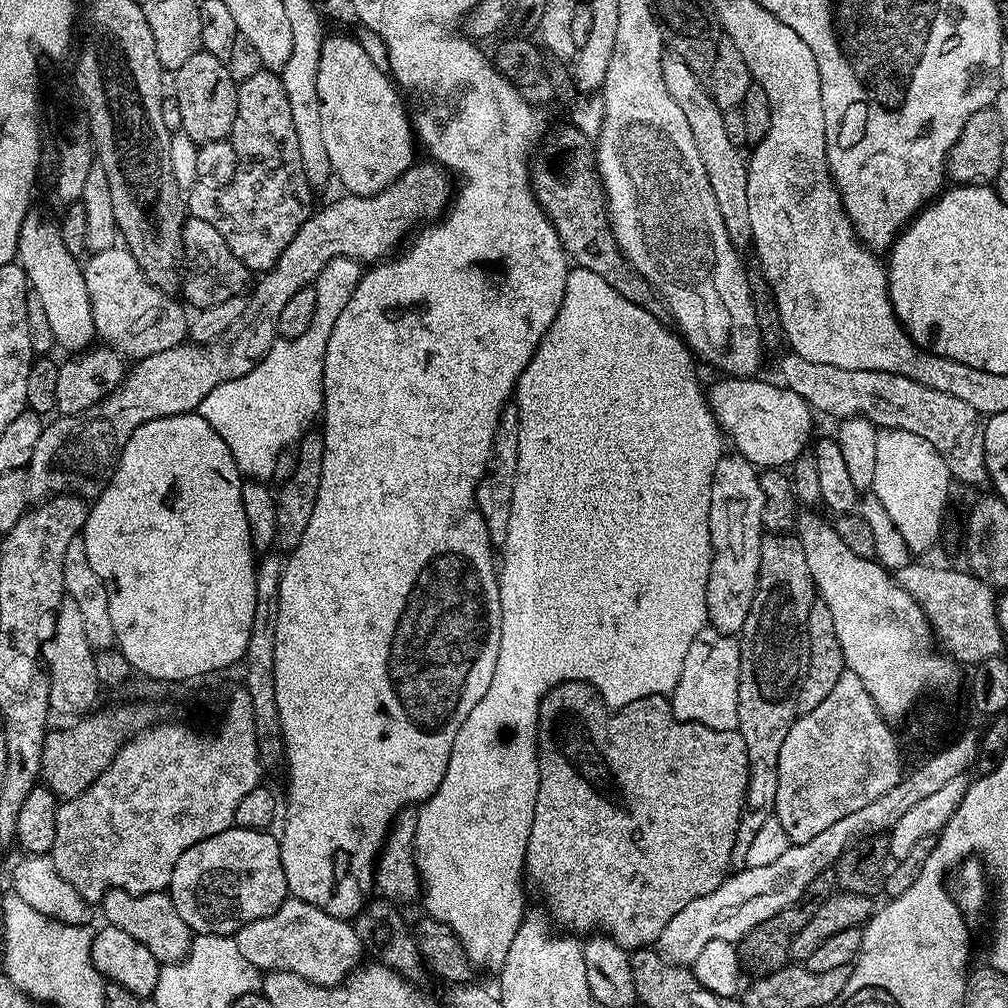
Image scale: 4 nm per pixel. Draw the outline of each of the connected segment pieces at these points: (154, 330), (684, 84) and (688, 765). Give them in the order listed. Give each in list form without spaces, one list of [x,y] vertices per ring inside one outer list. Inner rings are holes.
[[[117,246],[93,252],[83,261],[82,267],[96,335],[107,347],[137,361],[185,343],[190,321],[189,313],[184,313],[185,305],[179,299],[172,300],[176,298],[169,293],[155,288],[146,274],[142,274],[138,262],[134,262],[134,254],[130,254],[127,248]]]
[[[665,54],[662,62],[662,82],[666,82],[666,90],[670,90],[670,98],[678,102],[682,114],[686,114],[686,123],[690,126],[690,134],[694,134],[694,146],[698,146],[698,154],[702,154],[702,166],[706,166],[706,178],[710,178],[710,190],[714,190],[714,202],[718,202],[718,211],[722,214],[722,222],[726,224],[726,234],[730,234],[730,242],[737,250],[744,250],[752,244],[750,230],[750,210],[746,206],[746,178],[748,166],[745,153],[726,135],[724,112],[707,87],[702,85],[697,76],[682,58],[675,54]]]
[[[584,680],[568,681],[566,683],[557,684],[542,698],[540,708],[548,708],[548,718],[538,718],[538,730],[536,731],[536,761],[538,762],[538,770],[540,771],[540,777],[538,778],[538,798],[536,799],[536,805],[534,806],[534,826],[530,830],[530,838],[528,839],[528,845],[526,846],[526,858],[524,859],[524,867],[526,869],[526,876],[529,881],[533,880],[534,883],[540,887],[540,892],[544,895],[544,904],[548,907],[547,915],[557,920],[561,924],[561,929],[567,930],[572,934],[580,934],[578,932],[591,933],[593,930],[599,930],[603,935],[611,938],[616,944],[622,945],[623,948],[629,950],[635,950],[638,948],[646,948],[657,943],[662,930],[666,929],[666,924],[670,922],[674,914],[678,913],[678,910],[682,910],[688,902],[692,902],[694,898],[699,896],[710,894],[720,883],[722,883],[726,876],[729,875],[732,868],[732,851],[734,850],[734,842],[736,841],[736,835],[738,834],[738,826],[740,825],[740,815],[744,809],[744,791],[748,785],[748,759],[746,758],[746,738],[742,738],[742,734],[739,730],[714,730],[710,726],[702,726],[701,724],[695,724],[694,722],[686,722],[685,720],[679,720],[674,714],[672,709],[672,701],[668,696],[647,696],[646,698],[638,698],[638,758],[604,758],[600,754],[600,748],[602,742],[602,734],[596,734],[594,730],[588,730],[590,728],[590,720],[588,716],[592,712],[578,712],[574,714],[574,704],[576,708],[582,708],[586,706],[586,692],[588,690],[588,684]]]

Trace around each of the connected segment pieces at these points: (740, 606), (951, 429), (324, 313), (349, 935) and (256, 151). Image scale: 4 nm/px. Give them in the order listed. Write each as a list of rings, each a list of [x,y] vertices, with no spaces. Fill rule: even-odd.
[[[739,454],[721,455],[718,466],[712,475],[712,485],[710,486],[710,542],[712,543],[712,561],[710,562],[710,574],[706,582],[706,606],[708,607],[708,624],[717,628],[719,632],[729,634],[739,634],[742,626],[746,622],[746,614],[750,614],[750,606],[754,602],[754,592],[758,586],[758,574],[760,573],[760,542],[765,535],[766,529],[760,523],[760,514],[764,510],[764,499],[762,498],[762,486],[760,485],[760,472],[755,464],[749,464],[744,457]]]
[[[795,354],[788,357],[780,364],[780,376],[783,383],[794,394],[801,396],[808,405],[817,413],[825,412],[835,418],[863,418],[877,429],[897,428],[921,435],[930,442],[942,460],[949,468],[953,481],[961,480],[964,484],[989,483],[988,467],[986,466],[986,450],[984,449],[984,425],[982,413],[974,410],[974,406],[966,406],[962,398],[954,398],[954,394],[942,394],[942,390],[934,390],[930,386],[922,386],[905,376],[895,376],[889,372],[871,372],[870,370],[842,370],[838,366],[822,366],[818,362],[806,362],[806,358]]]
[[[339,256],[326,262],[320,272],[324,276],[324,300],[317,300],[312,328],[302,337],[277,338],[250,374],[214,386],[200,403],[198,415],[206,418],[222,442],[226,442],[240,467],[241,477],[271,481],[280,451],[293,447],[298,434],[309,431],[308,423],[321,415],[326,342],[330,342],[330,330],[334,330],[334,322],[341,316],[344,304],[350,302],[354,282],[360,279],[362,270],[350,258]]]
[[[289,898],[266,918],[242,926],[234,934],[238,954],[264,972],[293,972],[310,984],[341,983],[353,971],[362,945],[355,927],[339,920],[310,902]]]
[[[262,70],[251,78],[246,78],[246,82],[239,84],[236,93],[238,94],[238,110],[234,114],[234,126],[230,137],[234,146],[234,154],[238,158],[236,177],[224,188],[196,183],[193,188],[187,189],[186,208],[191,216],[210,222],[210,226],[214,226],[214,230],[218,230],[218,234],[222,234],[222,238],[226,238],[226,246],[230,246],[230,250],[234,250],[236,257],[248,267],[249,273],[263,274],[271,270],[274,262],[278,262],[282,250],[286,250],[286,246],[290,246],[290,238],[294,238],[294,234],[298,234],[298,230],[303,226],[304,221],[312,215],[314,211],[312,195],[314,195],[314,192],[306,178],[306,170],[302,170],[302,154],[298,154],[298,133],[294,130],[293,116],[290,115],[290,102],[287,101],[286,90],[283,88],[281,77],[275,71]]]

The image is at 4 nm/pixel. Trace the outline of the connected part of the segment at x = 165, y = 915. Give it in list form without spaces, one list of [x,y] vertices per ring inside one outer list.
[[[111,888],[104,895],[103,908],[104,916],[108,919],[105,921],[111,927],[126,930],[130,938],[138,938],[138,942],[142,942],[142,946],[146,946],[146,950],[150,950],[150,954],[154,954],[154,958],[159,960],[161,965],[183,960],[192,948],[194,934],[186,926],[186,922],[182,922],[178,910],[174,910],[174,902],[167,891],[132,896],[121,888]]]

